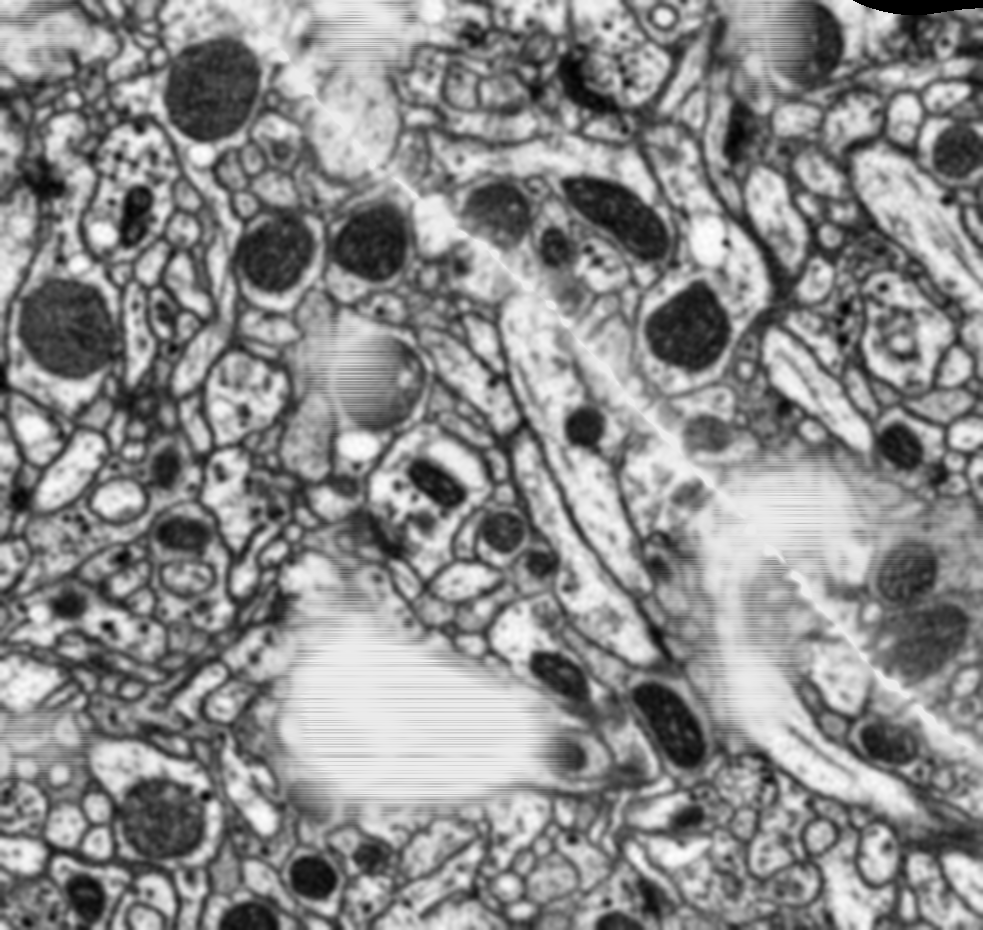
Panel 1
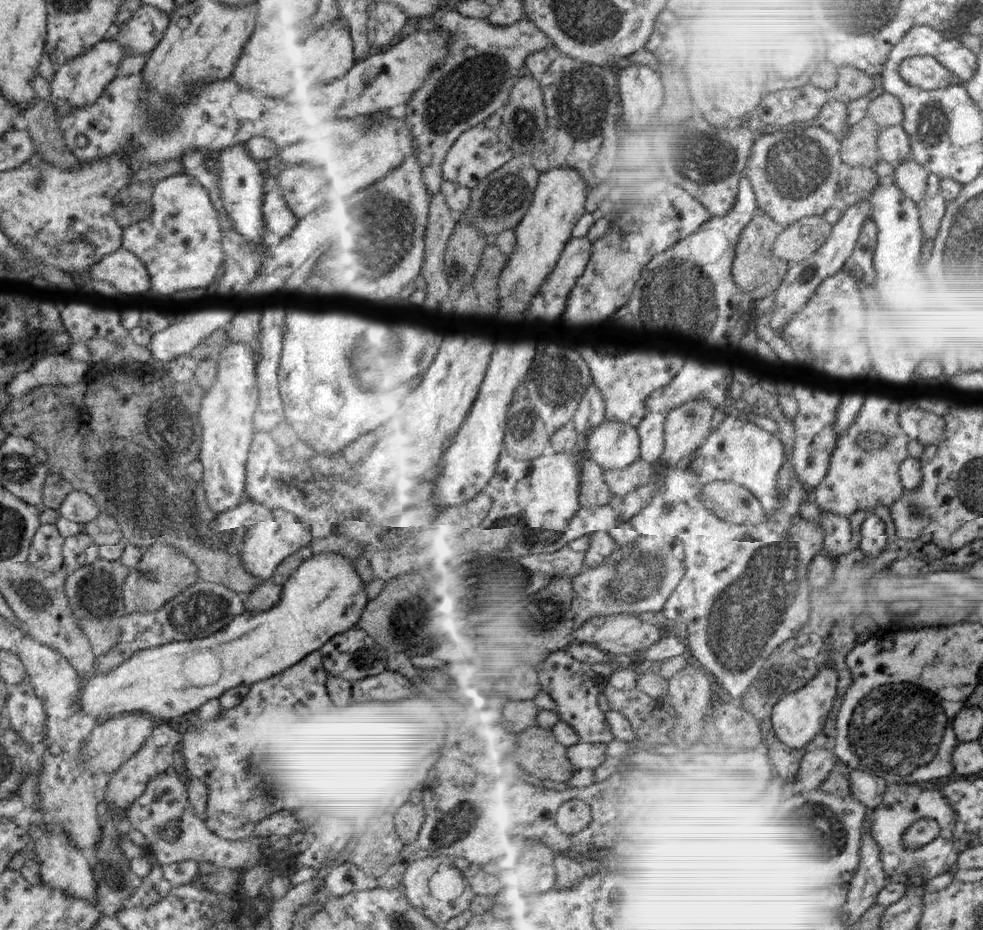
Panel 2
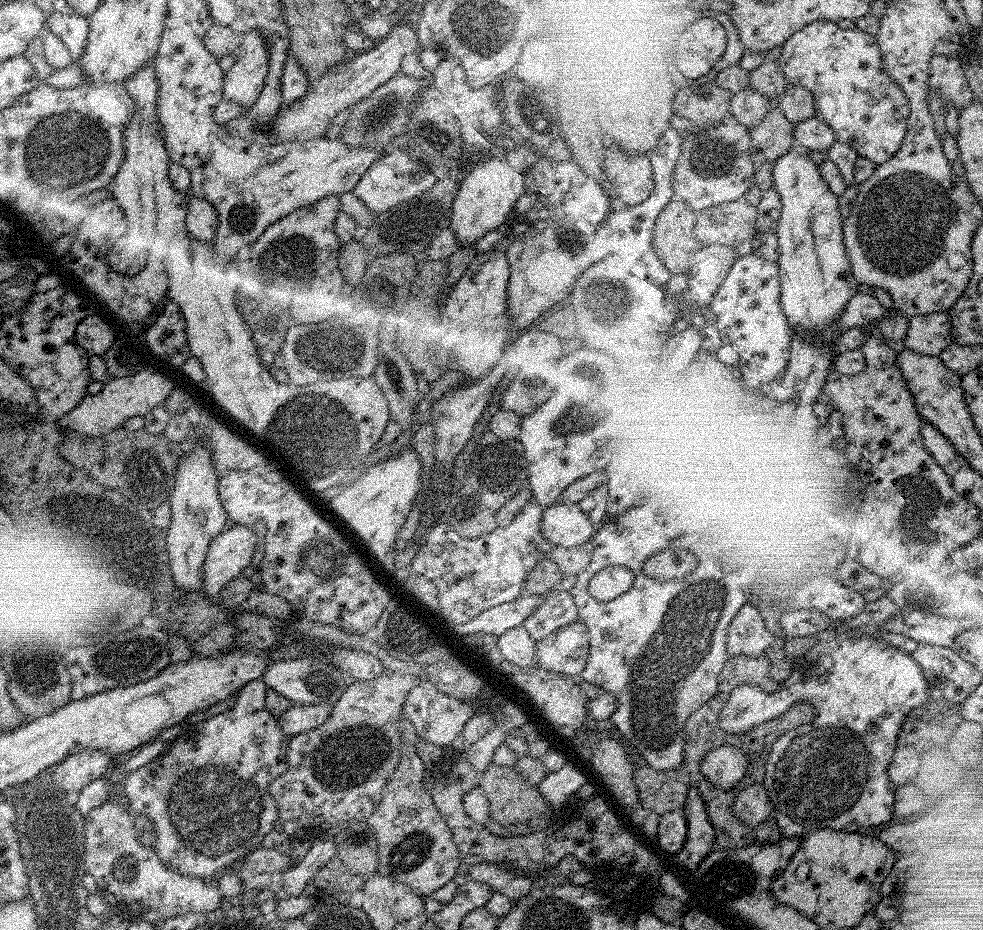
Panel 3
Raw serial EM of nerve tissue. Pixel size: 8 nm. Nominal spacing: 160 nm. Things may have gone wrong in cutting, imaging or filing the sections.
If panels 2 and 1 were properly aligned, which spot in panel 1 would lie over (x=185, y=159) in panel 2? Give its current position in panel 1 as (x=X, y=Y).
(x=895, y=260)

